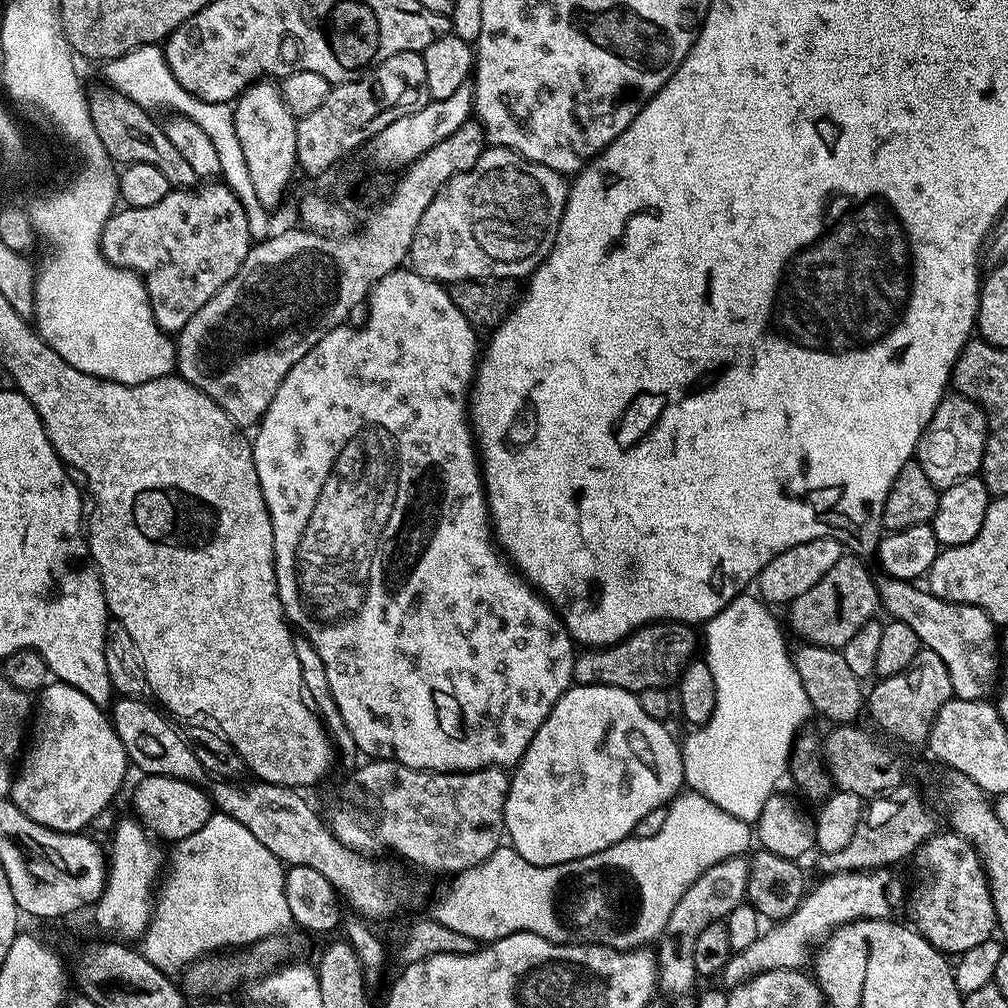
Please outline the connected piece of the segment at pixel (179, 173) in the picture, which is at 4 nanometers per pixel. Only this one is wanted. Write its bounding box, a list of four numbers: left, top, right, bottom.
[88,87,198,189]

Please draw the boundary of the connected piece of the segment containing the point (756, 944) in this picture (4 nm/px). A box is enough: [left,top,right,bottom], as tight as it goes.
[718,868,906,990]

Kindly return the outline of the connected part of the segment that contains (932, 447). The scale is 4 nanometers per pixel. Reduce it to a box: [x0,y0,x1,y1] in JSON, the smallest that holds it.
[914,394,988,490]

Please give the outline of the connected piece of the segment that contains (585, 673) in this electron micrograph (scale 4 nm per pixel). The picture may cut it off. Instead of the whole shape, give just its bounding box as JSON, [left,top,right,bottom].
[572,622,698,693]

